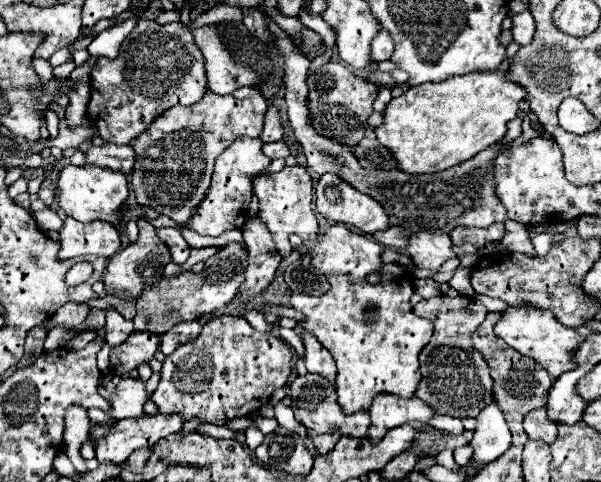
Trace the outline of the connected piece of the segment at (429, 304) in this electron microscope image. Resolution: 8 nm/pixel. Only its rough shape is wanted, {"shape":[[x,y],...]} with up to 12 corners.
{"shape":[[466,296],[420,300],[434,324],[416,396],[476,418],[492,376],[472,334],[488,310]]}

